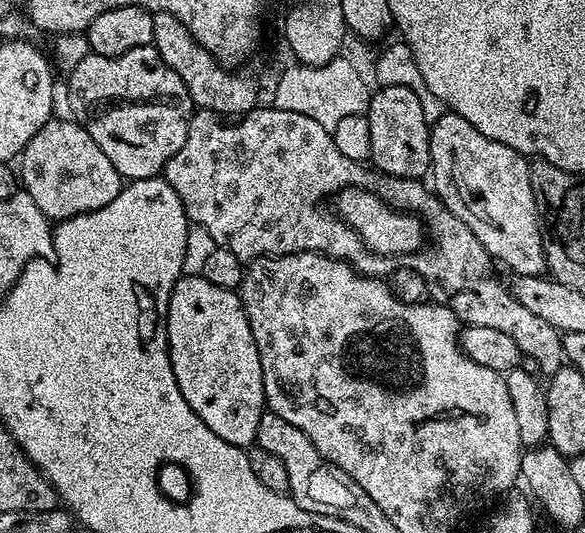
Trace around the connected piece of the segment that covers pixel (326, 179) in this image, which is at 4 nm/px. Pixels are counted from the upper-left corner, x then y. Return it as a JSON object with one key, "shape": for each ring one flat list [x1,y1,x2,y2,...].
{"shape":[[272,104,262,109,249,110,237,120,227,121,227,126,209,112,195,113,180,152,166,162,166,183,180,196,187,219,206,229,216,246,226,247,243,264,263,257,266,251,274,250,274,230,286,218,286,210,298,202,302,182,306,186,330,186,334,182,339,190,371,190,395,210,418,215,428,234,446,234,446,292,454,286,450,282,454,262,486,262,490,254,476,240,472,228,442,205,425,181,391,178,374,168,365,170,363,163,340,156,333,133,316,124,312,116,278,110]]}

